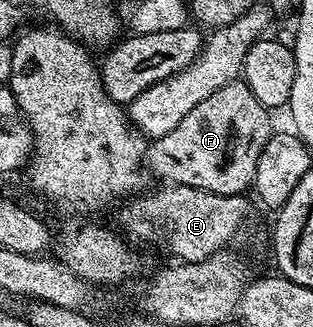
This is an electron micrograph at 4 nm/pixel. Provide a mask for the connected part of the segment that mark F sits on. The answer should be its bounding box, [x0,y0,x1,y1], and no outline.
[147,79,274,197]

